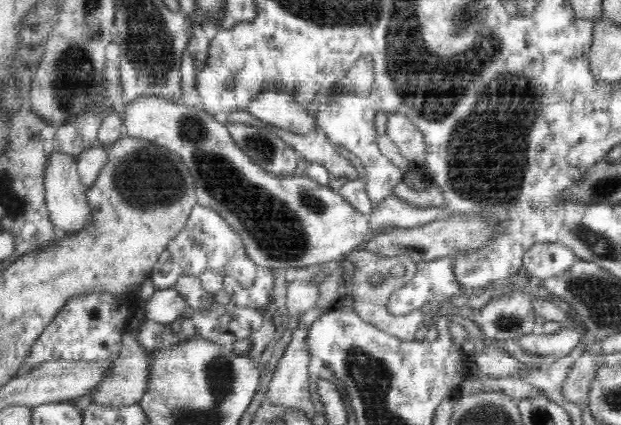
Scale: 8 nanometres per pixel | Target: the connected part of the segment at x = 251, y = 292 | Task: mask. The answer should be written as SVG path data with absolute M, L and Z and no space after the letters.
M260 275L252 286L244 288L235 278L224 277L222 291L228 293L231 302L250 309L263 309L273 301L274 276Z

